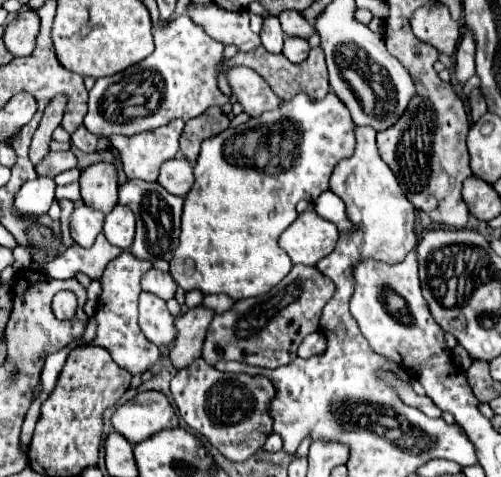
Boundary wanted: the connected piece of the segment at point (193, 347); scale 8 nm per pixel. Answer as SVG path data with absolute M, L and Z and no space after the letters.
M198 305L194 309L188 309L186 315L176 317L176 329L178 337L168 345L168 357L174 365L174 369L186 369L192 361L200 357L202 343L206 337L206 329L214 317L214 311Z

